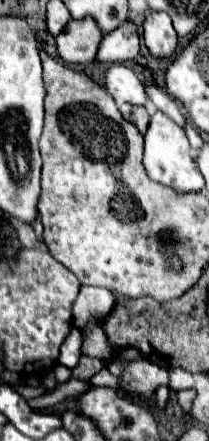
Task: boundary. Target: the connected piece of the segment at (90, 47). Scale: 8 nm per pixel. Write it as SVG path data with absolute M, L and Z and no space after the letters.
M93 18L71 20L63 32L55 38L57 52L67 64L91 64L99 48L103 34L95 26Z

